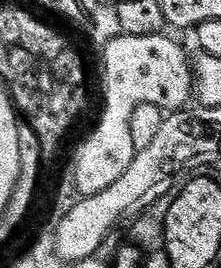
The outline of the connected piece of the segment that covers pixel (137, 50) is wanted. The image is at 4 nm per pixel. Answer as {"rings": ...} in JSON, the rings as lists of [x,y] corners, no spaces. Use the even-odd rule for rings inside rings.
{"rings":[[[168,34],[158,36],[126,36],[114,38],[108,44],[103,45],[104,52],[104,113],[96,124],[96,129],[81,142],[72,156],[70,171],[77,184],[77,190],[81,197],[102,194],[114,186],[126,174],[130,162],[134,162],[137,151],[134,146],[134,138],[130,138],[130,122],[134,118],[134,110],[143,104],[153,104],[162,110],[187,109],[194,100],[194,64],[188,60],[188,52],[176,40],[171,40]]]}

